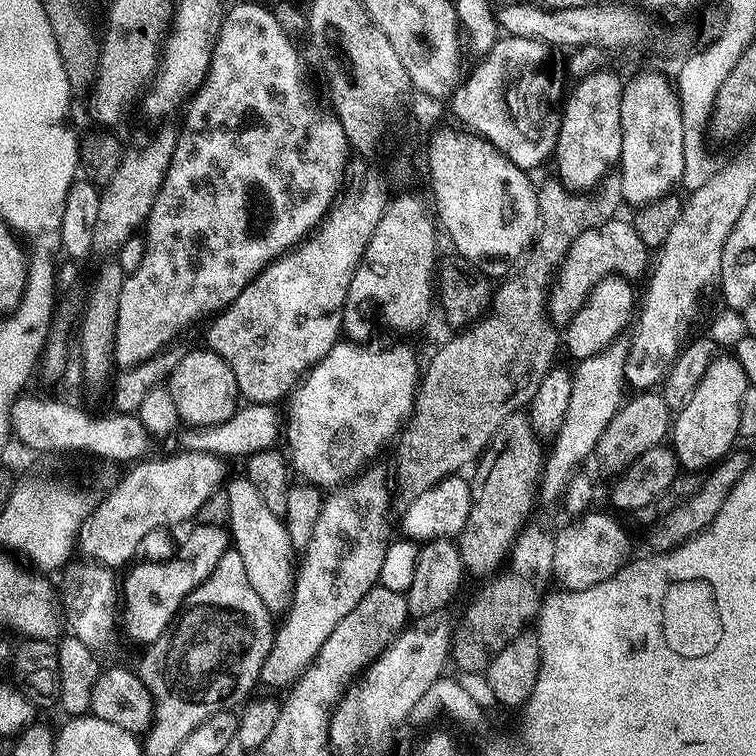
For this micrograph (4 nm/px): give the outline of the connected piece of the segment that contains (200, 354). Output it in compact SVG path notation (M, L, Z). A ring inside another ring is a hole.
M204 346L194 349L193 352L184 352L182 362L178 362L178 366L174 366L174 370L168 375L166 387L170 390L170 398L174 398L174 410L178 410L181 421L188 426L206 427L226 422L238 409L236 379L230 366L217 352Z

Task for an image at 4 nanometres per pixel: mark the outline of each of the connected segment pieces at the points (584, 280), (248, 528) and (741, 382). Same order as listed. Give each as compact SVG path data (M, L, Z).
M620 219L607 220L599 228L591 228L578 234L578 238L574 238L570 250L564 255L562 275L550 289L550 315L557 329L568 327L578 310L582 310L588 295L603 280L623 278L636 282L640 275L643 277L649 271L650 249L642 242L642 238L638 238L635 227L629 221L627 224Z
M246 478L232 480L226 485L230 514L227 527L230 529L234 550L242 554L250 587L269 610L287 609L292 599L294 583L294 560L292 564L292 544L288 541L290 532L277 513L271 512L264 504L256 485Z
M720 354L710 362L692 397L675 413L670 429L670 447L685 473L703 473L733 451L732 443L738 440L740 430L742 394L746 394L749 386L742 368L731 355Z

